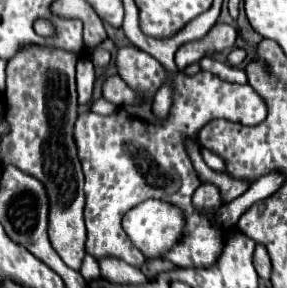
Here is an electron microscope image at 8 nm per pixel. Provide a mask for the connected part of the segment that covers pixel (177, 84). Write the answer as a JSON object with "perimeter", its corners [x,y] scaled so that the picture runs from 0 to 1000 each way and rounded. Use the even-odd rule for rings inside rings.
{"perimeter":[[[415,163],[401,191],[408,260],[491,337],[477,365],[422,365],[394,399],[338,399],[317,385],[275,392],[254,448],[268,490],[268,538],[296,601],[296,788],[303,844],[296,872],[331,899],[366,885],[443,906],[491,927],[491,872],[463,858],[443,823],[422,760],[453,726],[512,698],[561,691],[617,712],[638,733],[645,788],[638,830],[603,851],[561,899],[596,906],[617,927],[735,927],[777,865],[777,823],[742,747],[700,747],[666,712],[666,677],[700,642],[672,566],[652,538],[645,490],[686,490],[693,448],[756,406],[826,420],[840,434],[895,434],[930,406],[930,372],[875,295],[826,295],[770,281],[728,247],[686,260],[645,260],[638,247],[589,253],[547,205],[484,177],[477,163]],[[575,288],[603,302],[603,365],[575,413],[540,406],[526,385],[547,309]]]}

